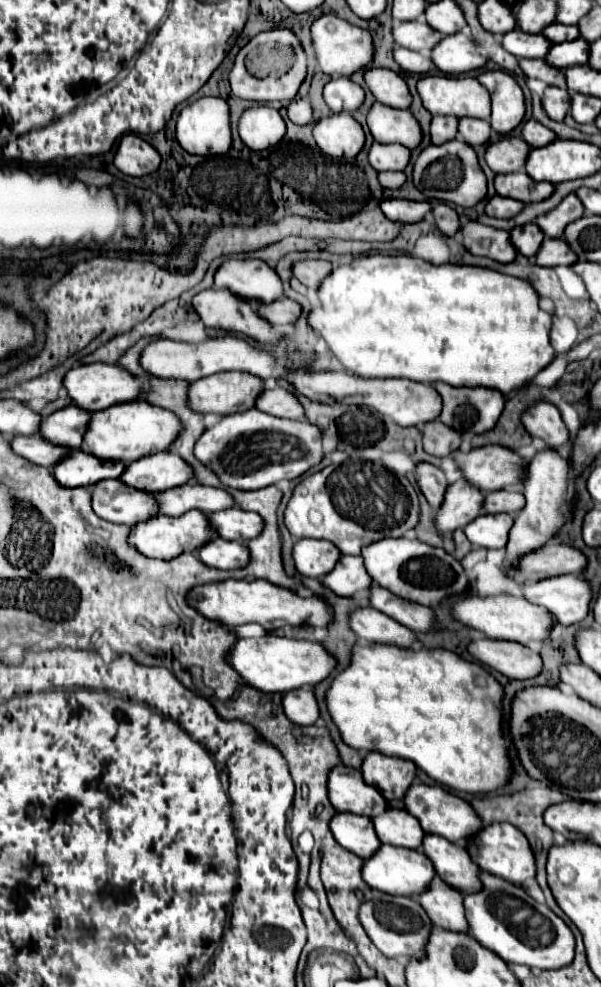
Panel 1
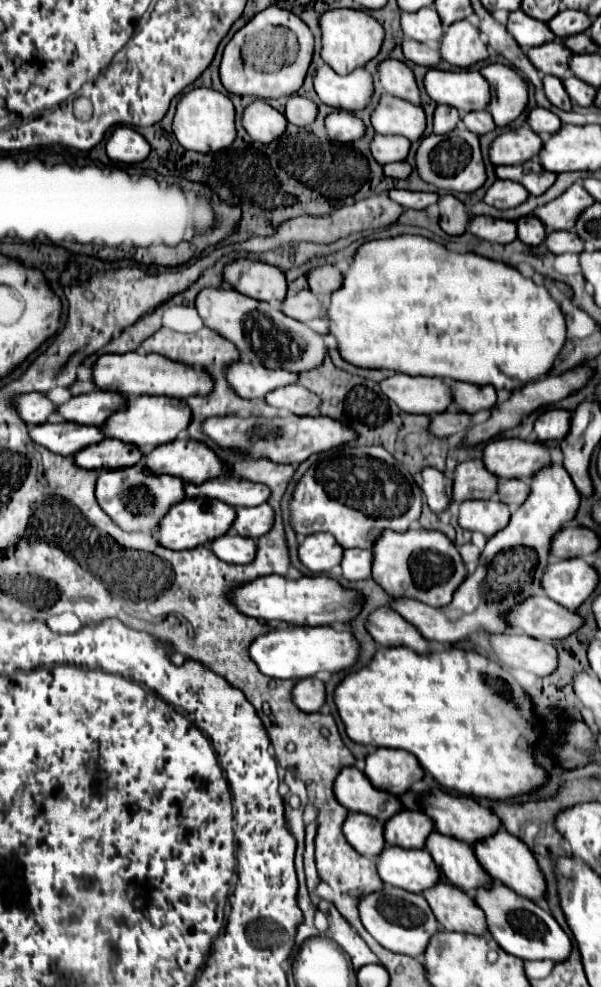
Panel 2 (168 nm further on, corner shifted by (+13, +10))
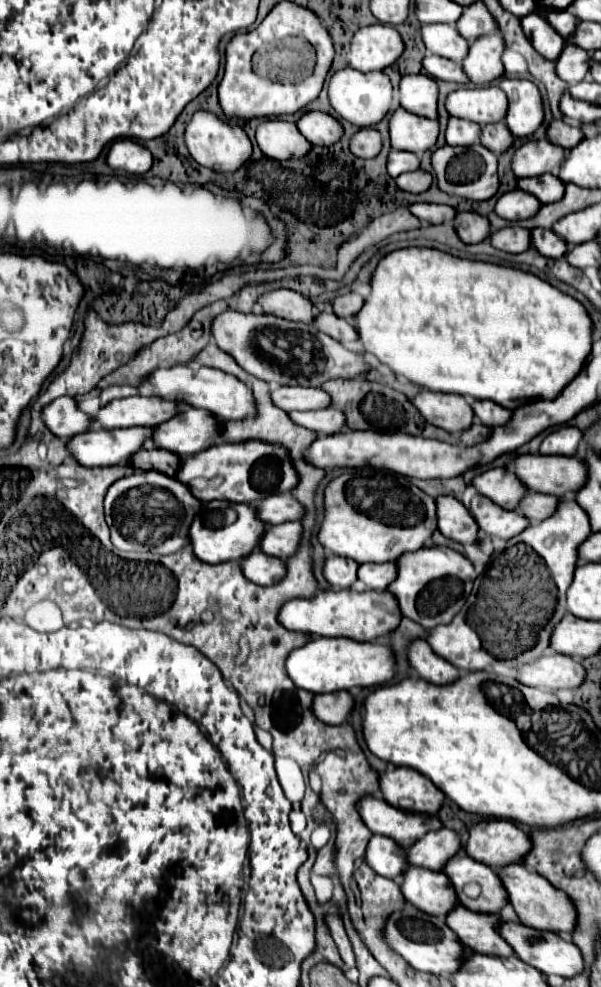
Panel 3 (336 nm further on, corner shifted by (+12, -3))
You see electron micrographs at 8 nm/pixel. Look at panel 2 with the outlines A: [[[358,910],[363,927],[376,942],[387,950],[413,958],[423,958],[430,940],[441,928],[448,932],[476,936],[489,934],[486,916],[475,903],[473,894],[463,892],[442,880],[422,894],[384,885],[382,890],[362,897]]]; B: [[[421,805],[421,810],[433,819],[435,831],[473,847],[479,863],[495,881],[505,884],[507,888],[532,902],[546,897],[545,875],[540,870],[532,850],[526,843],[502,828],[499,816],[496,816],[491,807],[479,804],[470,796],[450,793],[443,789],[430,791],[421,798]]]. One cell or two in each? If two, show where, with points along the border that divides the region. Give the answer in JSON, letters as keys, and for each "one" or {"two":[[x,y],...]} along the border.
{"A":{"two":[[422,894],[431,911],[441,927]]},"B":{"two":[[501,826],[495,833],[477,841],[472,846]]}}

